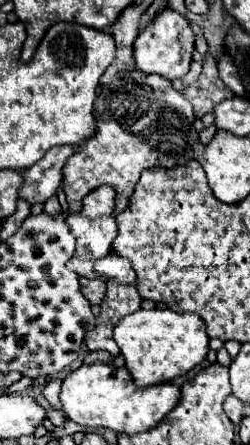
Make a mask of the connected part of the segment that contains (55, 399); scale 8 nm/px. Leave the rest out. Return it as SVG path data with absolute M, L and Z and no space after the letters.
M53 378L52 380L48 381L44 387L43 395L53 407L56 409L62 410L62 405L59 399L59 393L61 390L62 380L59 378Z

